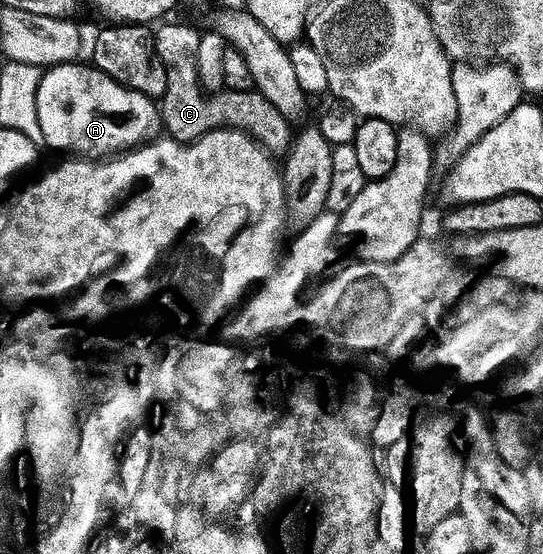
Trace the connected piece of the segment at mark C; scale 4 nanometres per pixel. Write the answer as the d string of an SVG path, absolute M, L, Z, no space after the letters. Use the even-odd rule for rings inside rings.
M165 22L163 25L157 26L154 31L156 52L166 69L166 93L159 104L159 108L160 121L167 138L177 139L180 143L197 143L199 139L206 137L212 131L222 131L225 129L245 131L273 156L287 156L288 152L292 150L294 142L293 124L266 97L260 95L255 89L250 91L229 91L225 89L220 94L208 94L200 83L199 77L198 51L199 41L202 36L201 32L196 32L194 28L187 27L184 23L167 23Z

